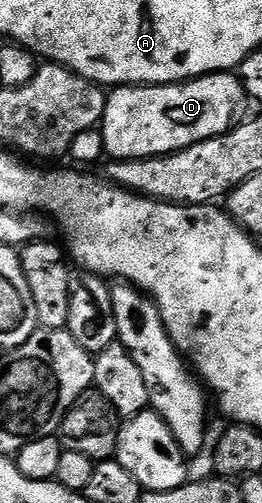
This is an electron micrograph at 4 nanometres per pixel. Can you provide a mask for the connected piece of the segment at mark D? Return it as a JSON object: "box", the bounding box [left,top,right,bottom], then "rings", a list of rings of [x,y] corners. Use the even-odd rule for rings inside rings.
{"box":[102,73,246,160],"rings":[[[232,73],[203,75],[201,79],[161,87],[111,88],[104,101],[102,120],[105,152],[112,155],[113,160],[172,155],[232,130],[243,103],[246,103],[244,90],[239,78]]]}

